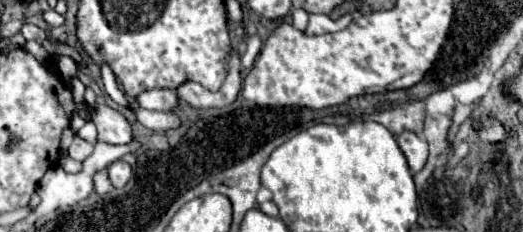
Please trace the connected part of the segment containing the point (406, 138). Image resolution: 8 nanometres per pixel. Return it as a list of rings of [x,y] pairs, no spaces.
[[[403,131],[403,133],[397,137],[397,143],[399,143],[403,155],[407,157],[409,169],[411,169],[413,173],[417,173],[419,169],[423,169],[423,165],[427,163],[427,157],[429,157],[427,141],[425,141],[423,137],[419,137],[417,133]]]

